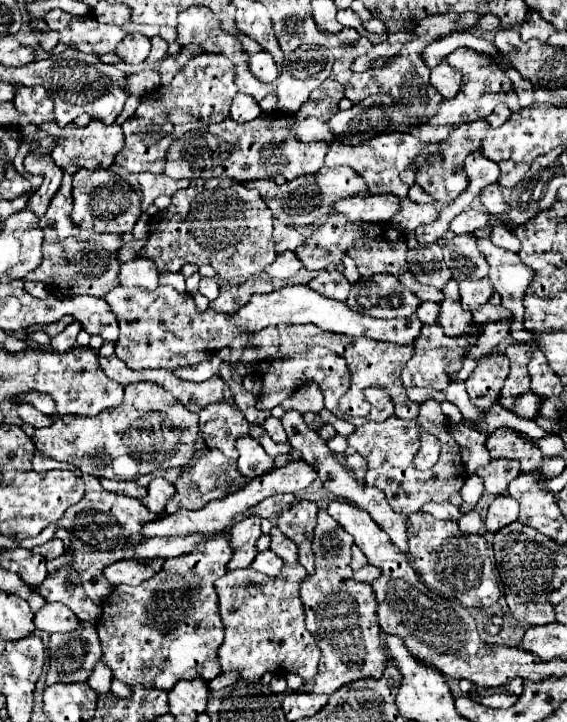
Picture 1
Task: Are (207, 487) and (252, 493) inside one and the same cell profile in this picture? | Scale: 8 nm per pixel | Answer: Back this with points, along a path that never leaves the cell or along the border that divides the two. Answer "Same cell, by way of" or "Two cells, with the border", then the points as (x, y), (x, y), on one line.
Two cells, with the border (191, 510), (201, 509), (216, 499), (224, 498), (226, 495), (234, 493), (234, 491), (239, 491), (249, 483), (249, 480)

